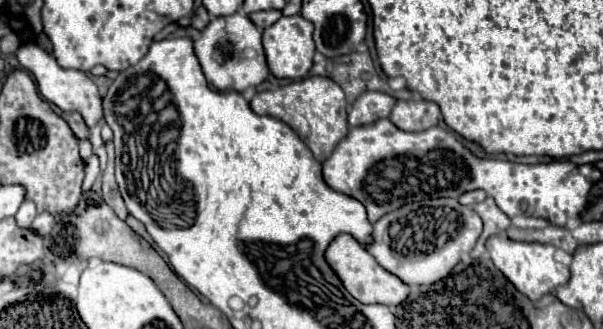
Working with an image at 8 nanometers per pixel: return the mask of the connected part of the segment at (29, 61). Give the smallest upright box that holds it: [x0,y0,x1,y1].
[16,43,102,129]

